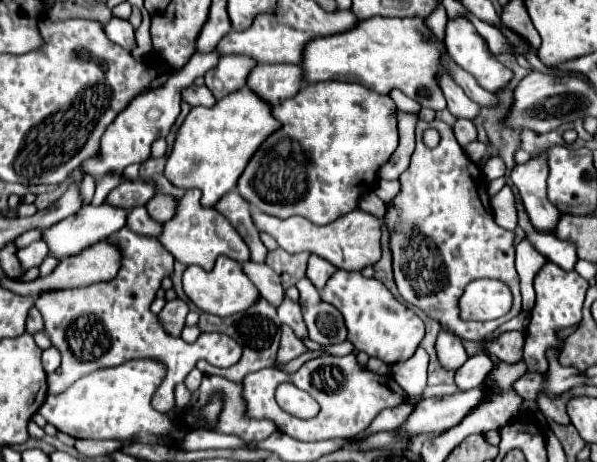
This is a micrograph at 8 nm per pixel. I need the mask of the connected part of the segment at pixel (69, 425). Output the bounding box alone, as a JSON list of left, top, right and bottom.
[39,359,171,443]

